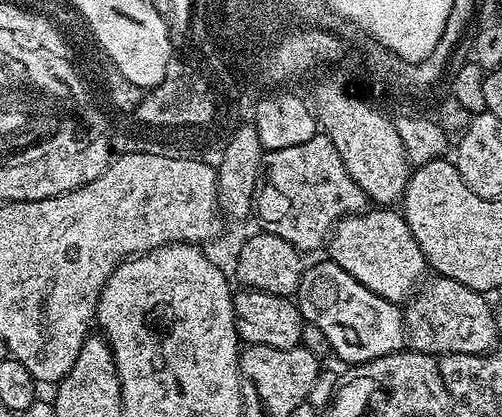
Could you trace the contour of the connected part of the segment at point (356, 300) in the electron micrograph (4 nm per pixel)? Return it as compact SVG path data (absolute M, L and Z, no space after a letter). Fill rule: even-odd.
M330 259L319 261L316 265L308 264L304 268L293 300L299 306L304 322L321 327L325 339L329 339L331 344L331 353L348 361L348 366L381 359L404 348L403 309L396 302L387 301L369 291L369 287L357 283L353 275Z

